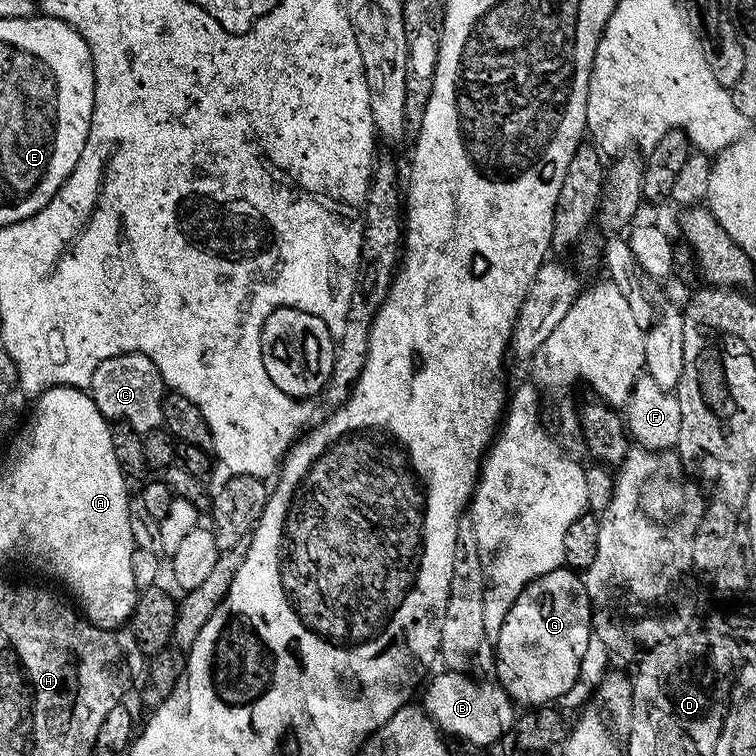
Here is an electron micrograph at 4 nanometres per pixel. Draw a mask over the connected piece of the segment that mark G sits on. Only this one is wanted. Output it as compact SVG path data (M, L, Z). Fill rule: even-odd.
M561 566L531 580L510 606L499 632L495 633L494 676L500 687L508 691L517 705L548 706L564 696L580 676L580 663L588 652L588 639L593 639L592 604L584 589L584 581L573 569Z

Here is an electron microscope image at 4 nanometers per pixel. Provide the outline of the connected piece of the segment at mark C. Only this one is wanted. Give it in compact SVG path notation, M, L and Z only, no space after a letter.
M127 352L102 362L92 375L90 395L105 420L120 420L116 422L123 422L137 434L145 434L163 425L166 385L158 366L154 366L146 354Z

